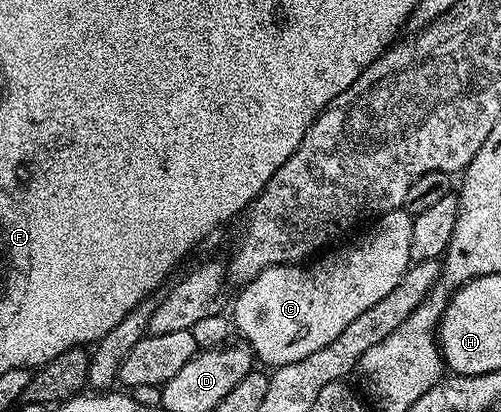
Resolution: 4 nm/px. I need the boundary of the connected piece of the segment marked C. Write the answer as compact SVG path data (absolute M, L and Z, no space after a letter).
M404 207L392 209L376 218L370 224L373 226L358 241L343 246L341 250L330 248L326 257L318 256L309 263L314 265L309 265L306 269L301 263L276 265L267 267L259 275L255 275L255 279L244 282L240 286L241 294L233 301L231 320L236 332L245 336L242 337L244 344L252 349L254 358L262 366L269 365L265 367L299 363L299 359L315 355L319 347L327 347L331 339L339 339L347 323L379 303L379 299L383 299L389 292L395 291L411 264L409 255L413 219L414 214L408 213Z

